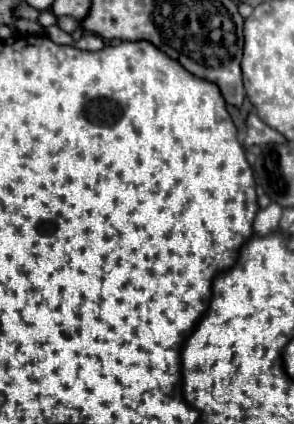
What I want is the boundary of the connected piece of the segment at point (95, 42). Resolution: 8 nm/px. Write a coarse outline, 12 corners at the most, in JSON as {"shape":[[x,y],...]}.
{"shape":[[84,34],[76,46],[80,50],[102,50],[104,40]]}

